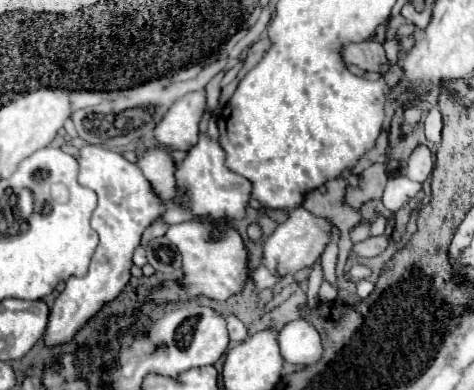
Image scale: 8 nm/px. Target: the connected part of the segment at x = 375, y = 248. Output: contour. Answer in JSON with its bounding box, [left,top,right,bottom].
[354,235,388,257]

